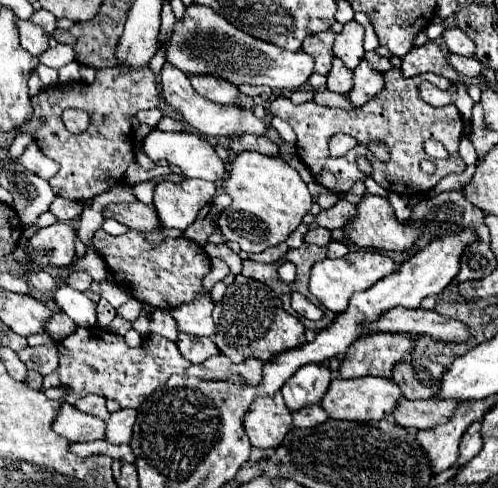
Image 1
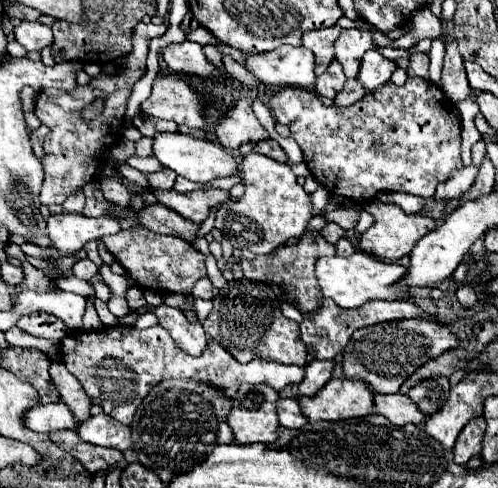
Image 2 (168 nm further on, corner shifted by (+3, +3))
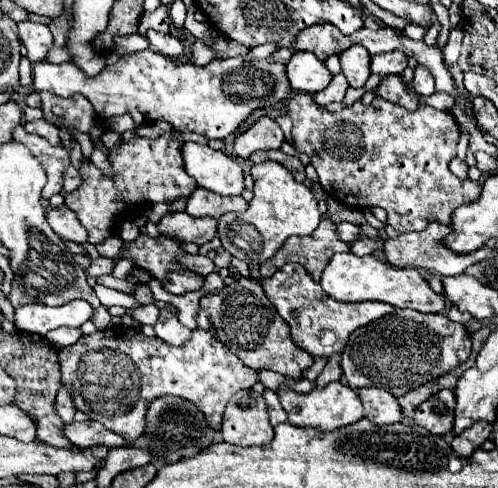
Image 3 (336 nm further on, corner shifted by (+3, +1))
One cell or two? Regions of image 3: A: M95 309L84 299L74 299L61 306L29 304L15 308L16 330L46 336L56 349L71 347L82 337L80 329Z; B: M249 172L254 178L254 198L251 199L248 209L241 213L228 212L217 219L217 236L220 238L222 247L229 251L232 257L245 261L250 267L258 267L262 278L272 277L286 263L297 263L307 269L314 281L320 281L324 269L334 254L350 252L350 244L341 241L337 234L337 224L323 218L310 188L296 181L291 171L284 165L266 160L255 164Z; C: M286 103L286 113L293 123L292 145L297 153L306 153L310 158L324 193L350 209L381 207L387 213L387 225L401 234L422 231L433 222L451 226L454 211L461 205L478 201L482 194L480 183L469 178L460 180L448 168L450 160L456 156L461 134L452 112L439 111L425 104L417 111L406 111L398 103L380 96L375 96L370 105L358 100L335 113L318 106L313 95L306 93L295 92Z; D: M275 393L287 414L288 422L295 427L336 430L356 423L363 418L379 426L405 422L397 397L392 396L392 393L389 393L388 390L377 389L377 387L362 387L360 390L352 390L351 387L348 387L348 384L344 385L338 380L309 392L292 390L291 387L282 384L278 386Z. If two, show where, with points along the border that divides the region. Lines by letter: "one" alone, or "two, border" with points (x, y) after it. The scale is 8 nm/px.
A: two, border (79, 328), (65, 325), (52, 329), (44, 335)
B: two, border (322, 217), (310, 234), (303, 236), (291, 235), (270, 258), (257, 266)
C: one
D: two, border (357, 390), (356, 393), (362, 405), (364, 417)

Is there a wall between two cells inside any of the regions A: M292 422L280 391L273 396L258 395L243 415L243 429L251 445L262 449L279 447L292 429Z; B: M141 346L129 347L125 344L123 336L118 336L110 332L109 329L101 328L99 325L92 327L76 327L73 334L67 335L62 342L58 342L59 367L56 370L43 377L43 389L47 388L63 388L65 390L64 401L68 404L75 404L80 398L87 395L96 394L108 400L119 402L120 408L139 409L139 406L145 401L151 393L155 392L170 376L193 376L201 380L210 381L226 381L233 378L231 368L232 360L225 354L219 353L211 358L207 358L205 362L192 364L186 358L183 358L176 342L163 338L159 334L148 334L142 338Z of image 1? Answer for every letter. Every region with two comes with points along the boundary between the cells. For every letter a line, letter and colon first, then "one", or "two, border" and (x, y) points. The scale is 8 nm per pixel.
A: one
B: one

